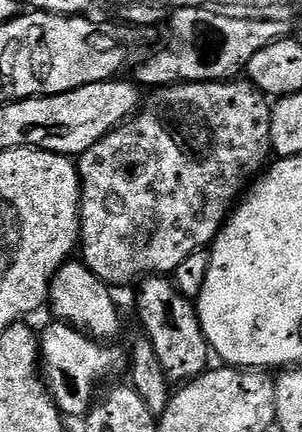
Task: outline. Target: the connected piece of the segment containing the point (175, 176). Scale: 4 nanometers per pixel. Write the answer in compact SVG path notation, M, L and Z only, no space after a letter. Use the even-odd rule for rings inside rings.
M237 78L237 79L234 79L234 80L226 80L226 81L223 81L223 80L208 80L208 81L206 81L206 83L205 83L205 84L171 84L171 85L170 85L170 87L169 87L169 88L158 88L158 89L155 89L155 91L153 91L153 92L152 92L152 93L151 93L151 95L149 95L149 96L152 96L152 97L150 97L150 98L149 98L149 100L148 100L148 97L147 97L147 100L146 100L146 103L145 103L145 104L144 104L144 105L143 105L143 107L141 107L141 108L140 108L140 109L139 109L139 111L137 111L137 113L136 113L136 115L135 115L135 116L133 116L133 117L131 117L131 119L129 119L129 120L128 120L128 121L127 121L127 122L125 122L125 123L123 123L123 124L121 124L121 125L120 125L120 127L119 127L119 128L116 128L116 129L114 129L114 130L113 130L113 132L111 132L111 133L110 133L110 134L106 134L106 135L105 135L105 136L104 136L104 137L102 137L102 138L101 138L101 139L100 139L100 140L99 140L99 142L98 142L98 143L97 143L97 144L95 144L95 145L94 145L94 146L90 146L90 150L86 150L86 151L85 151L85 152L83 152L83 154L82 154L82 155L80 155L80 157L79 157L79 158L78 158L78 167L79 167L79 170L80 170L80 243L79 243L79 245L78 245L78 248L79 248L79 251L80 251L80 252L81 252L81 253L82 253L82 252L83 252L83 251L84 251L84 256L82 256L82 263L84 263L84 265L85 265L85 266L87 266L87 267L88 267L88 268L89 268L89 270L90 270L90 271L92 271L92 272L93 272L93 273L94 273L94 274L95 274L95 276L97 276L97 278L98 278L98 279L99 279L99 280L103 280L103 281L104 281L104 283L105 283L105 284L107 284L107 285L109 285L109 286L117 286L117 285L116 285L116 284L132 284L132 283L133 283L133 284L132 284L132 285L135 285L135 284L136 284L136 283L137 283L137 281L139 281L139 280L140 280L140 279L141 279L141 277L143 277L143 276L144 276L144 275L145 275L145 274L172 274L172 273L175 273L175 270L176 270L176 268L177 268L177 267L178 267L178 266L182 266L182 262L186 262L186 258L190 258L190 254L194 254L194 253L195 253L195 252L202 252L202 251L205 251L205 249L207 249L207 248L208 248L208 247L209 247L209 245L211 245L211 243L212 243L212 241L213 241L213 240L215 240L215 238L216 238L216 236L217 236L217 235L218 235L218 233L220 233L220 230L221 230L221 228L223 228L223 227L224 227L224 222L225 222L225 220L227 220L227 219L228 219L228 217L229 217L229 215L230 215L230 213L231 213L231 211L232 211L232 209L233 209L233 207L234 207L234 205L235 205L235 204L236 204L236 203L237 203L237 201L239 201L239 200L240 200L240 199L241 199L241 196L242 196L242 193L243 193L243 192L244 192L244 191L245 191L245 189L247 189L247 188L248 188L248 187L249 187L249 185L251 185L251 184L252 184L252 183L253 183L253 180L254 180L254 177L255 177L255 176L256 176L256 175L257 175L257 173L259 173L259 172L260 172L260 171L261 171L261 168L260 168L260 160L264 160L264 159L266 159L266 158L267 158L267 156L270 156L270 153L271 153L271 152L272 152L272 139L271 139L271 138L270 138L270 122L271 122L271 121L272 121L272 104L271 104L271 103L270 103L270 100L269 100L269 97L267 97L267 96L265 96L265 95L264 95L264 93L263 93L263 92L261 92L261 91L260 91L260 89L259 89L259 88L255 88L255 86L253 86L253 84L251 84L251 83L250 83L250 82L249 82L249 81L248 81L248 80L247 80L247 79L244 79L244 78ZM143 240L144 240L144 260L136 260L136 259L138 259L138 258L139 258L139 256L140 256L140 243L142 243L142 242L143 242Z

